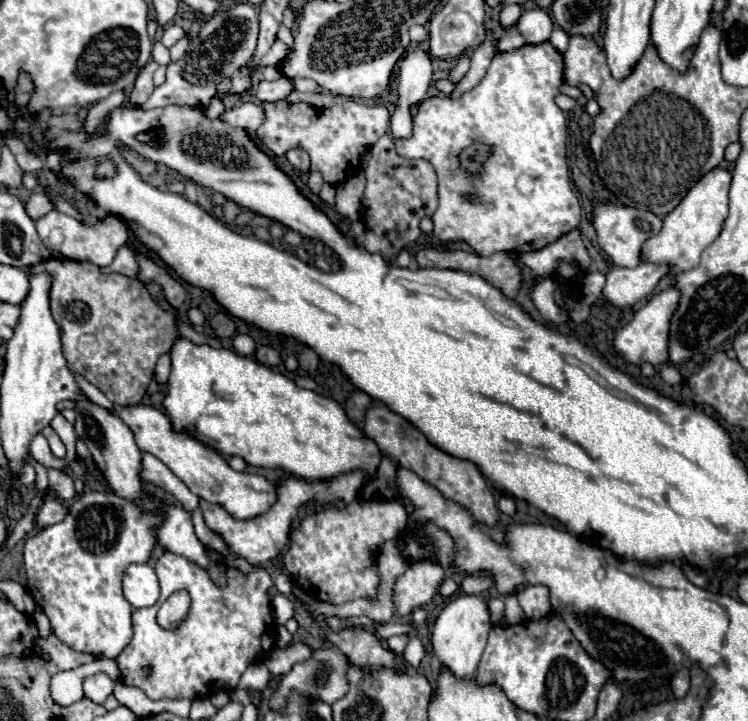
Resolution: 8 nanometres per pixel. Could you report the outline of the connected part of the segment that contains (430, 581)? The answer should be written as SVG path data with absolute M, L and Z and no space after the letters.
M426 559L410 563L406 573L396 581L396 615L404 617L418 607L428 605L438 593L440 583L444 581L444 569Z

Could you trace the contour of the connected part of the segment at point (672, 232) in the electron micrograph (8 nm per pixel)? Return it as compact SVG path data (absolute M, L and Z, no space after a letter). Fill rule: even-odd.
M716 167L712 173L706 173L682 199L682 203L664 217L662 231L656 237L646 239L642 245L642 261L644 263L658 263L668 265L670 273L668 279L674 279L678 273L694 269L700 263L702 251L720 235L722 223L728 215L728 187L732 175Z

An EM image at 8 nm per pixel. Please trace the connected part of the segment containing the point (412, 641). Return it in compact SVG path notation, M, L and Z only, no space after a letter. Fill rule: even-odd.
M410 637L410 639L408 639L408 645L406 645L402 657L404 657L404 661L406 661L410 667L418 667L418 665L420 665L420 661L422 661L422 657L424 657L424 647L422 647L422 643L420 643L418 637Z

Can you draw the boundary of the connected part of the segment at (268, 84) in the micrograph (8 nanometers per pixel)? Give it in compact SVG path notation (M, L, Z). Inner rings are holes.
M276 79L276 81L260 81L256 89L256 97L266 103L266 101L280 101L286 99L294 91L294 85L290 79Z

